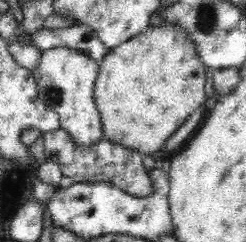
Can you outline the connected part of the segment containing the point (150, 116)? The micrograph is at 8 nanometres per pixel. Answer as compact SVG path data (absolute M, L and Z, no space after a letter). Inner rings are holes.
M167 23L159 27L149 27L131 41L111 49L100 61L94 88L94 101L101 117L104 137L109 143L122 145L143 157L163 155L168 137L209 97L203 89L206 84L206 70L207 67L201 62L197 49L194 49L185 30Z

